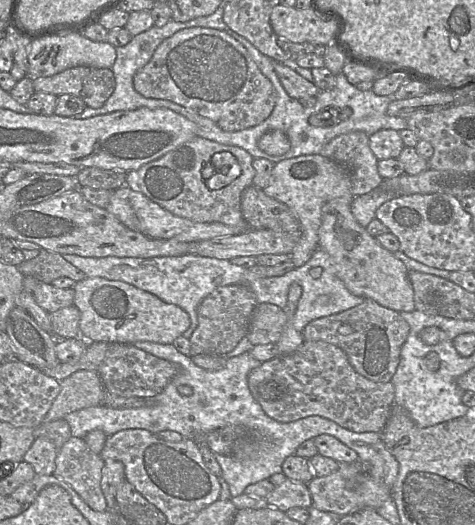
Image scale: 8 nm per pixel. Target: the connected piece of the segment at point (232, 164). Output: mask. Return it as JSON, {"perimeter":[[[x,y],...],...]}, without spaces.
{"perimeter":[[[230,152],[215,153],[202,170],[203,180],[211,190],[227,186],[239,174],[239,161]]]}

